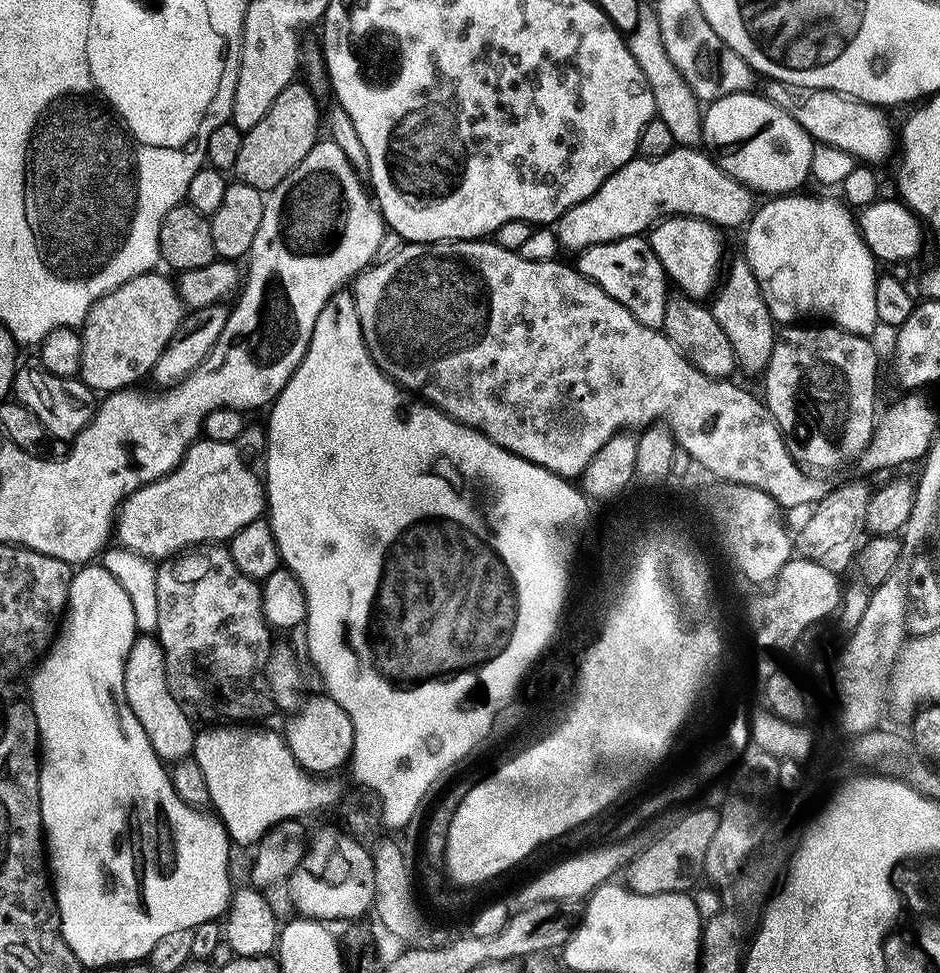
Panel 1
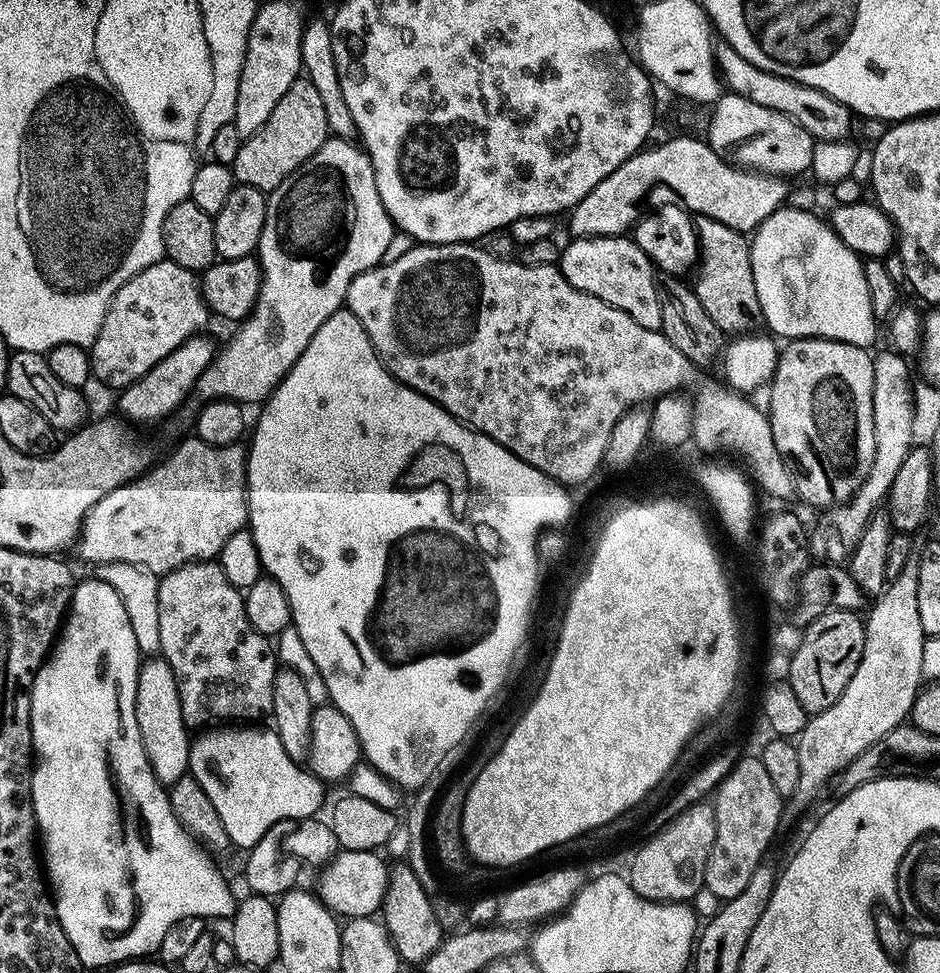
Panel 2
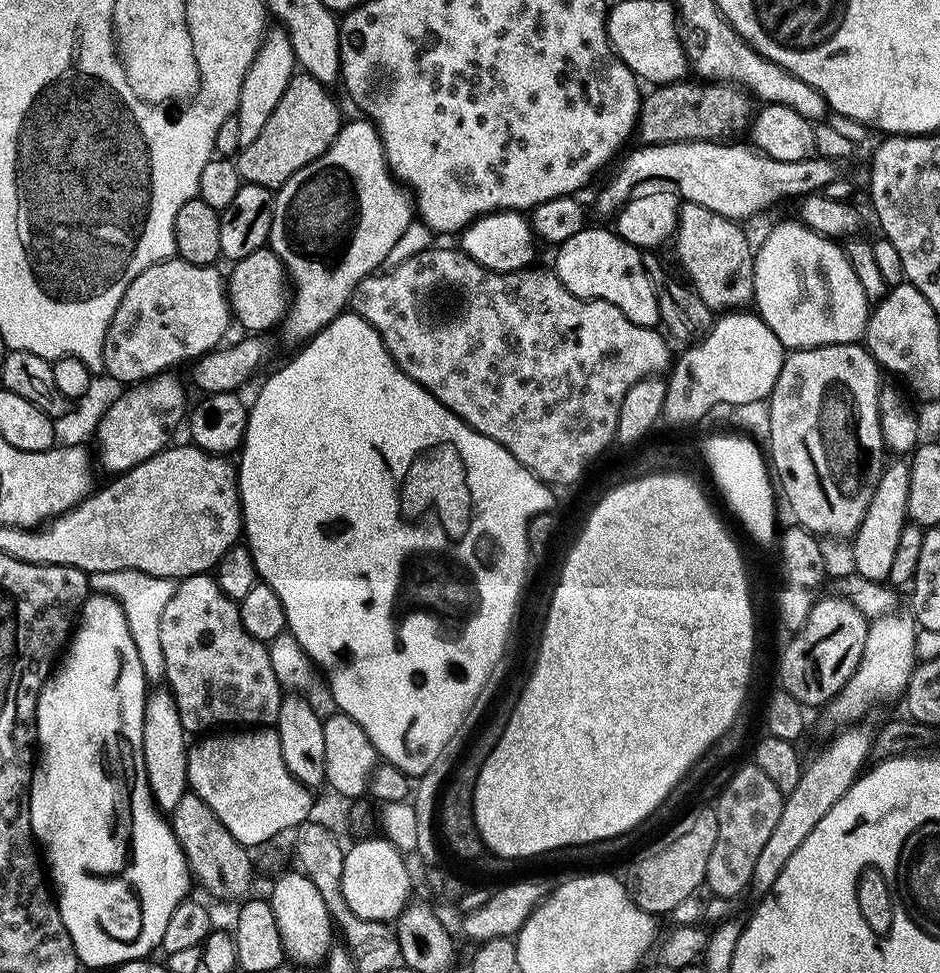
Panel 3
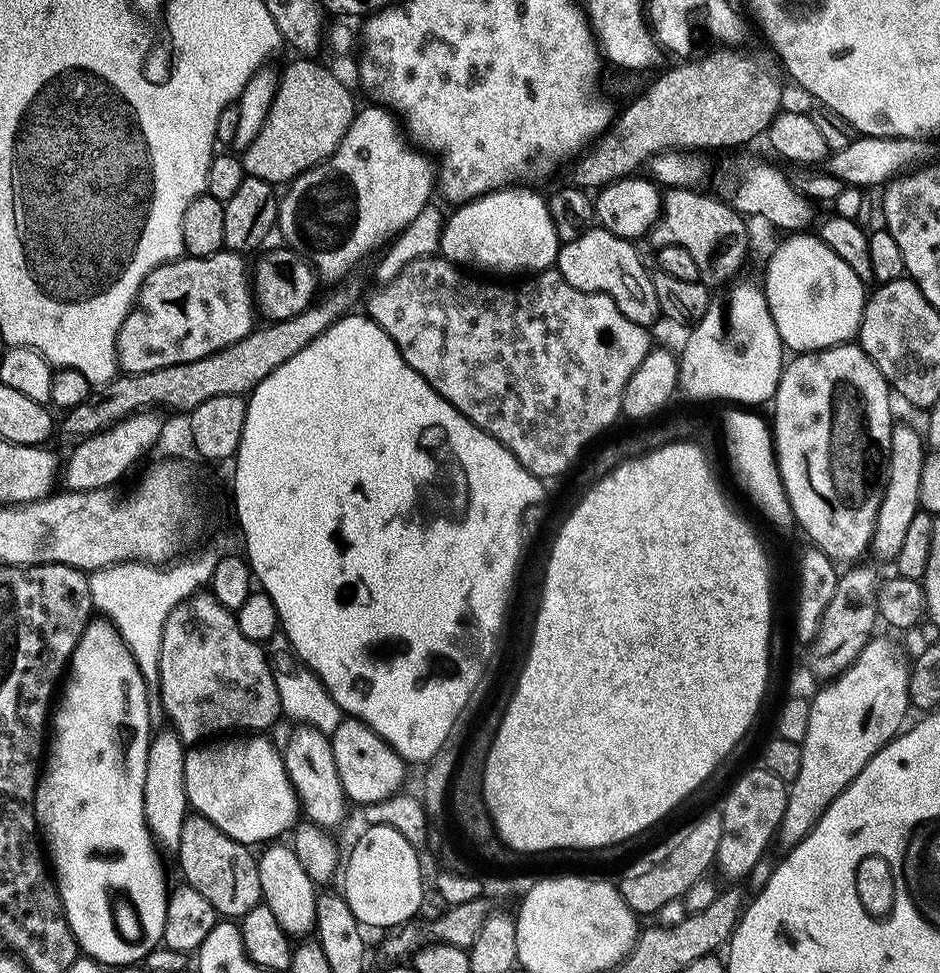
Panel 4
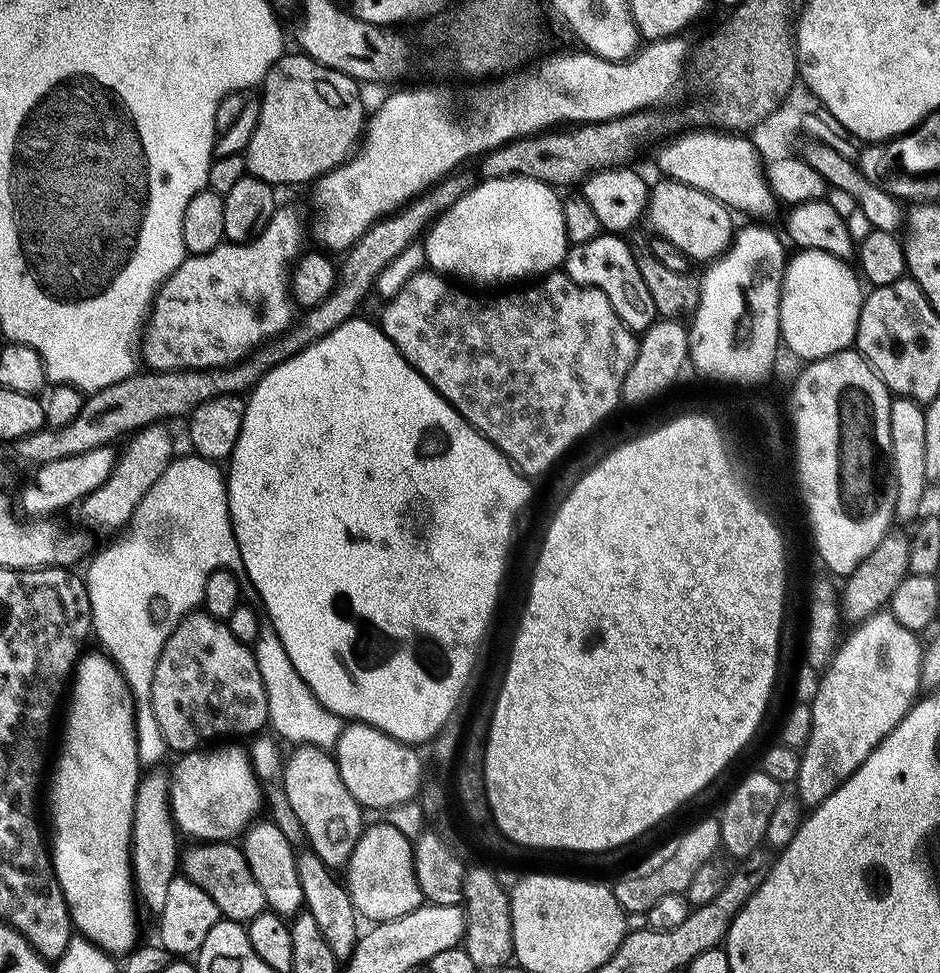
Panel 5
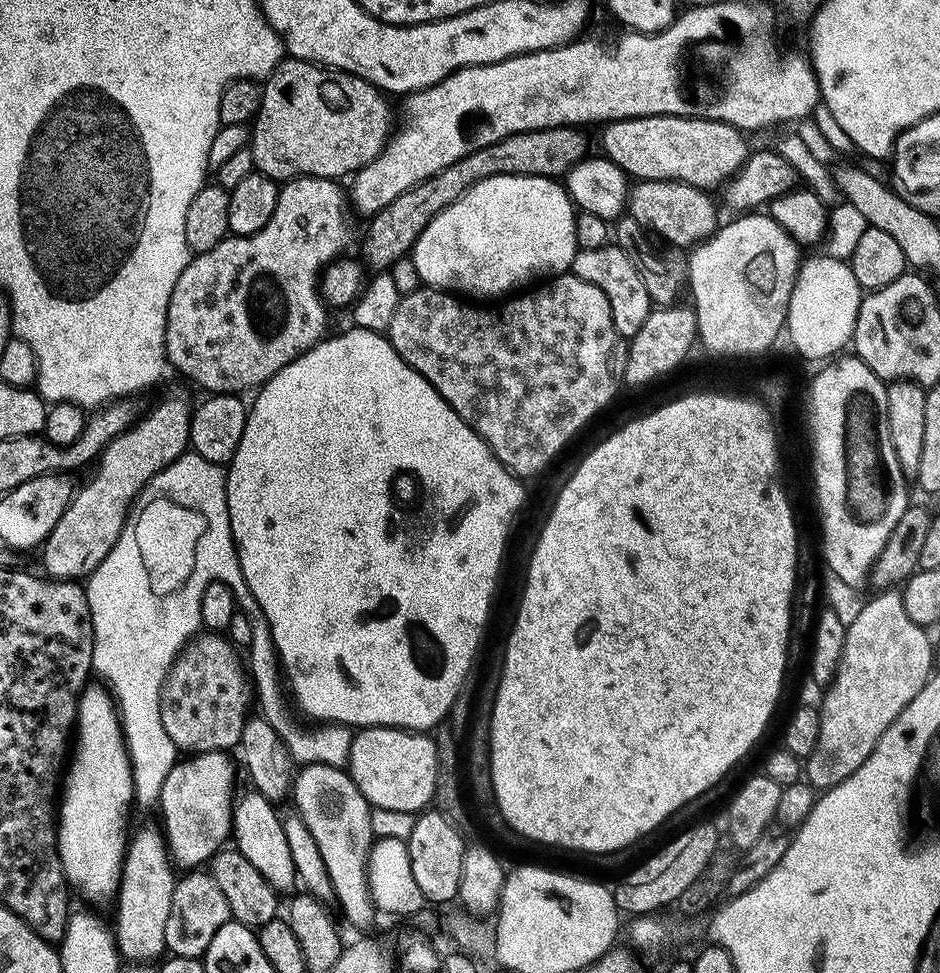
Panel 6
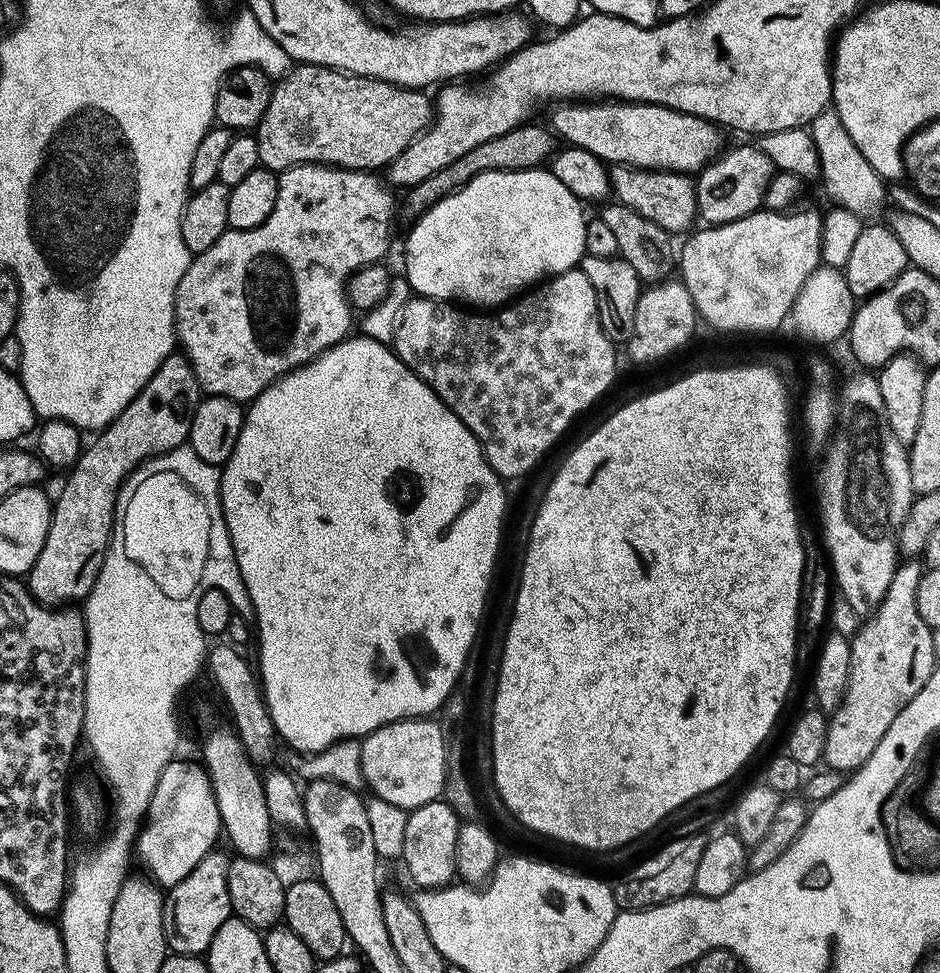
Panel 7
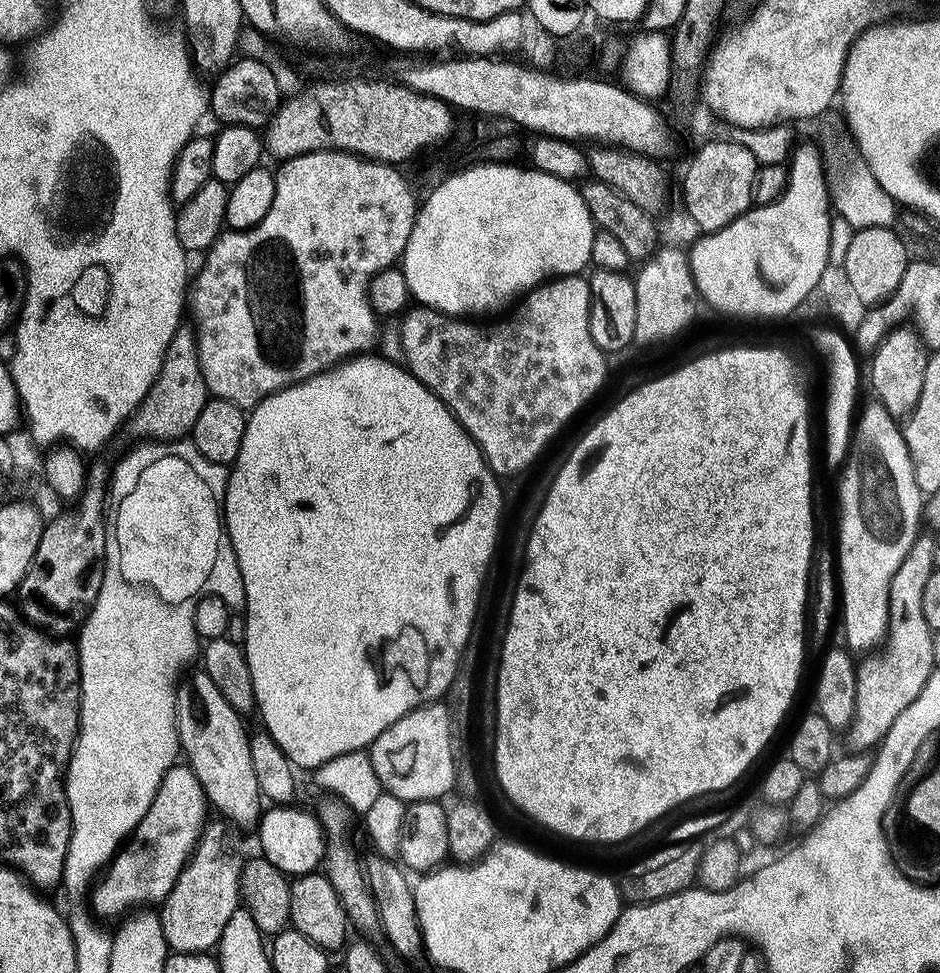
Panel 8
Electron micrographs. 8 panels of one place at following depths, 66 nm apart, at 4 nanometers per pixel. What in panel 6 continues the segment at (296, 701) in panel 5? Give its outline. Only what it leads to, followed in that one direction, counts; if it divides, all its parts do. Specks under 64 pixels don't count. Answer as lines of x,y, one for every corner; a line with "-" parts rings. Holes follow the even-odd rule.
232,572
232,592
240,592
240,604
238,606
239,612
246,618
246,622
250,622
250,638
252,639
252,646
250,655
252,655
252,664
250,660
250,679
254,685
254,696
258,701
258,708
260,704
262,716
268,720
270,726
280,735
284,740
285,746
291,753
293,761
300,766
321,766
328,765
330,767
341,767
348,763
348,751
352,745
352,737
354,735
353,729
348,726
341,726
339,724
329,723
327,726
316,726
311,732
308,728
299,728
298,725
292,721
292,716
288,713
289,701
286,699
286,688
282,683
282,669
276,654
276,647
274,646
274,638
270,630
270,622
266,622
266,614
262,614
262,606
258,606
258,598
254,598
254,594
250,590
250,586
246,586
246,578
239,572

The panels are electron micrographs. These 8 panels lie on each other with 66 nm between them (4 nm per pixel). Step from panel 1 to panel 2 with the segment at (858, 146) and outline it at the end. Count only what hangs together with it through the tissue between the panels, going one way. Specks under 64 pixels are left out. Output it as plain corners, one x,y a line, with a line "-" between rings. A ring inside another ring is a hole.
717,43
715,49
718,70
727,87
729,84
732,87
729,89
735,95
746,98
750,102
758,102
758,106
766,106
770,110
778,110
782,114
786,114
817,141
843,141
848,136
846,134
852,128
852,120
854,121
853,113
849,112
848,107
842,102
830,98
830,94
806,86
802,82
794,82
785,76
762,70
758,66
746,62
746,58
742,58
742,54
738,54
738,50
734,50
726,43

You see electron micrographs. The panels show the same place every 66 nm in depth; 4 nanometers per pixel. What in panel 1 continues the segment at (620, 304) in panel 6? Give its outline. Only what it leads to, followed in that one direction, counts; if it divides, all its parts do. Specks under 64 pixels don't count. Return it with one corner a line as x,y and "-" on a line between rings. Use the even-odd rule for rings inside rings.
643,235
627,236
585,248
575,257
574,267
587,280
610,294
614,302
622,302
622,306
626,306
626,310
630,310
630,314
634,314
642,326
663,329
670,281

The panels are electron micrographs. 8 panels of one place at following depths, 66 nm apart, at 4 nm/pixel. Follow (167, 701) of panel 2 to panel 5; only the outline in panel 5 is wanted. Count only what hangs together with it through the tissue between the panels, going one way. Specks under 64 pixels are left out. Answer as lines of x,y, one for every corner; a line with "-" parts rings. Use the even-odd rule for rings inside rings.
156,776
143,777
136,786
136,795
132,806
132,838
130,841
130,859
134,875
134,888
139,899
153,906
166,902
168,887
172,877
178,872
178,850
176,835
178,829
174,823
170,797
169,781

